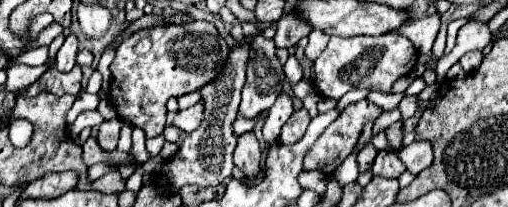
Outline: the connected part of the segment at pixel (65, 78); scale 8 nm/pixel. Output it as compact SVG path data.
M76 64L71 73L59 73L55 67L51 67L41 75L41 79L37 79L25 91L17 93L17 97L37 97L41 91L51 91L57 97L65 93L79 95L81 91L79 87L81 87L81 65Z

